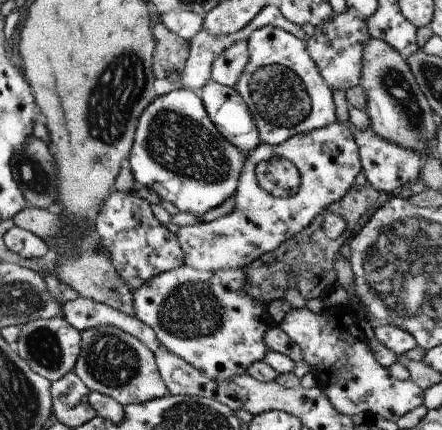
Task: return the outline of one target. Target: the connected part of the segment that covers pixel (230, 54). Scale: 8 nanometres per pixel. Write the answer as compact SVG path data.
M235 42L214 59L211 79L224 86L235 87L249 58L248 42Z

